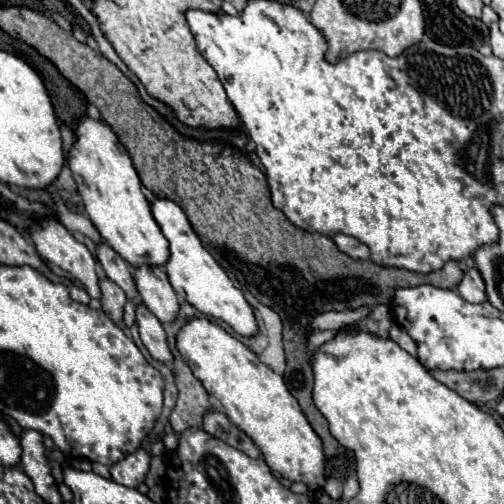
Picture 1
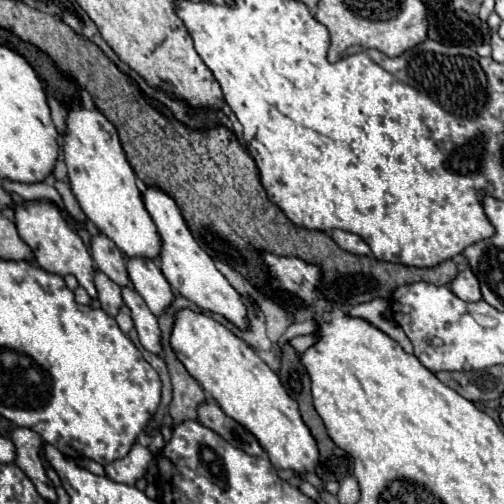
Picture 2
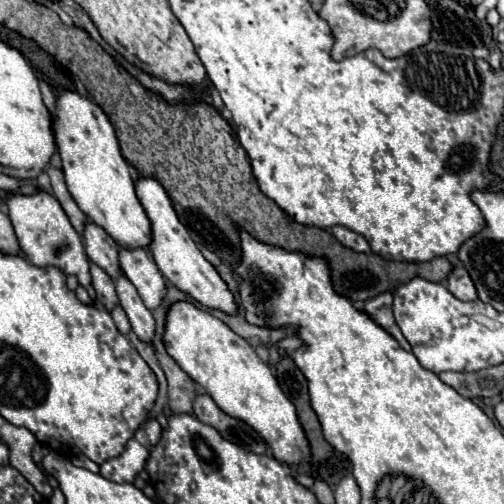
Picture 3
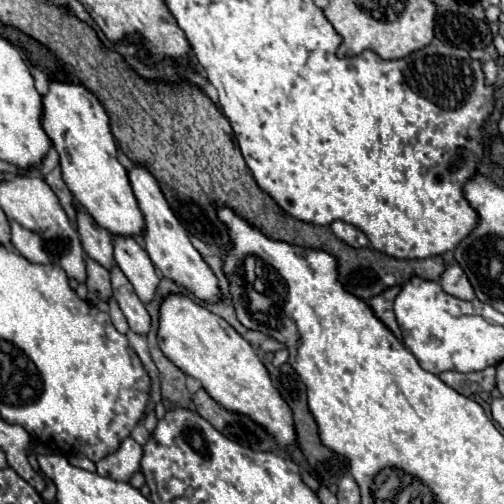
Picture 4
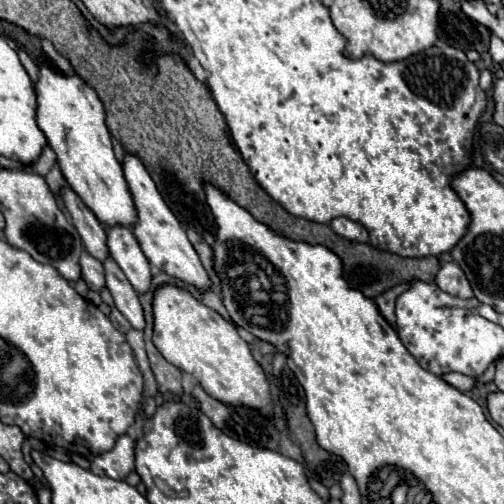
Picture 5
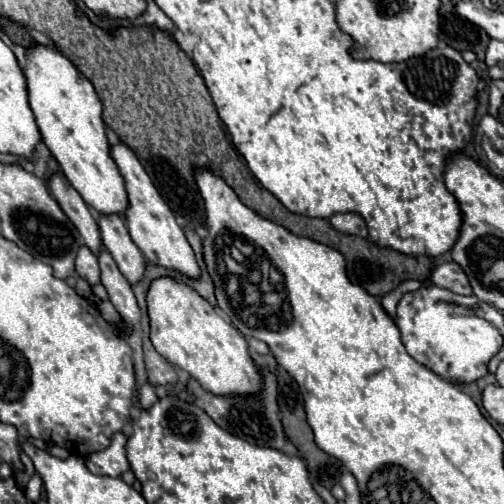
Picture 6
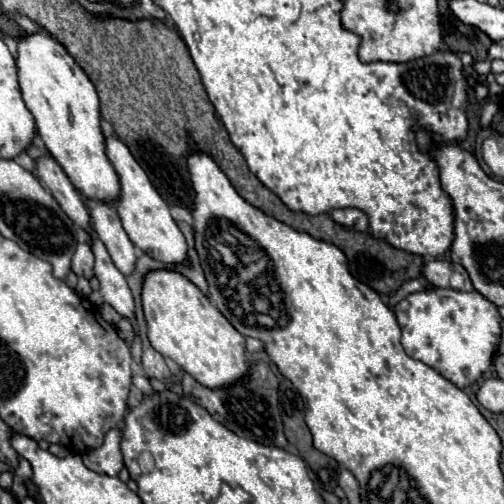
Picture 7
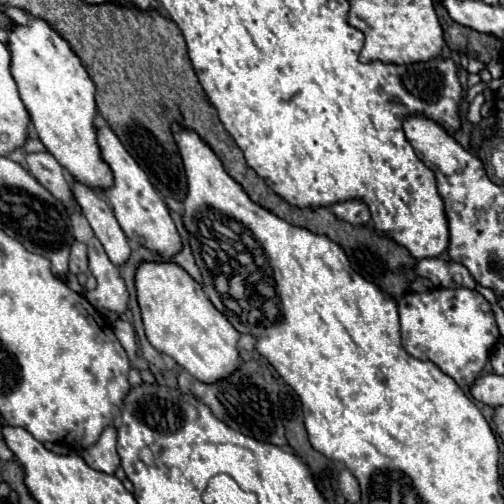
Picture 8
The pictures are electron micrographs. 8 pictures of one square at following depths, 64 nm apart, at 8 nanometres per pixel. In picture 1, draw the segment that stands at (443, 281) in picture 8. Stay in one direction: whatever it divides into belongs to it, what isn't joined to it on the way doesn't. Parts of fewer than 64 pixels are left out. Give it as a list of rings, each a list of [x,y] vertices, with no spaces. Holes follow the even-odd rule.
[[[470,268],[464,274],[464,278],[462,278],[462,282],[460,282],[460,286],[456,290],[468,302],[486,302],[488,300],[486,298],[486,284],[484,284],[478,268]]]

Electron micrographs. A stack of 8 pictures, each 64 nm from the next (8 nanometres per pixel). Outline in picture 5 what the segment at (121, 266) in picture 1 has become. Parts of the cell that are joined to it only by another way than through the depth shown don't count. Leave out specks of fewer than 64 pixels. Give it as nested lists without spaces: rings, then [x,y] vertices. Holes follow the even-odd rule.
[[[72,188],[62,190],[64,204],[72,216],[72,222],[82,238],[84,250],[94,256],[96,260],[104,262],[108,258],[108,244],[106,244],[106,228],[96,220],[96,216],[84,206],[84,202],[78,198],[78,194]]]

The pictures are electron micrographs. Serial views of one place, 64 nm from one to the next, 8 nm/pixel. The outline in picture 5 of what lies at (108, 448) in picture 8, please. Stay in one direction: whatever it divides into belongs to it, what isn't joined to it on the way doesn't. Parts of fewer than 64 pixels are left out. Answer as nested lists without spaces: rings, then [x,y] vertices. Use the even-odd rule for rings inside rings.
[[[120,436],[110,452],[92,460],[92,472],[98,476],[124,480],[134,470],[134,446],[136,442],[130,436]]]

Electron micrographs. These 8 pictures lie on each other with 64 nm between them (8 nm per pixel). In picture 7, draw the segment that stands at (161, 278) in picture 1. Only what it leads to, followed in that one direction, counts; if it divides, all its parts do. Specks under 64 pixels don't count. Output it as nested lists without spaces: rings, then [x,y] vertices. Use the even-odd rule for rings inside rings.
[[[86,200],[86,204],[90,208],[92,228],[108,248],[112,262],[116,264],[116,268],[120,268],[120,272],[124,272],[124,276],[132,274],[136,268],[136,250],[122,228],[118,210],[114,206],[108,206],[104,202],[94,202],[94,200]]]

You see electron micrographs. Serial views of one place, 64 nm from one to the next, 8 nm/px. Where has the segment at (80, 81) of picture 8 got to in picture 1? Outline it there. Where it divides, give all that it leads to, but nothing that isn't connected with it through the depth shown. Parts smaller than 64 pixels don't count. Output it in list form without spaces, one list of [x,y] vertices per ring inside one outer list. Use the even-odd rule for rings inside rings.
[[[90,116],[82,118],[76,128],[76,142],[68,154],[68,164],[84,200],[86,214],[104,242],[132,266],[164,266],[170,258],[170,244],[154,220],[138,172],[112,128]]]

